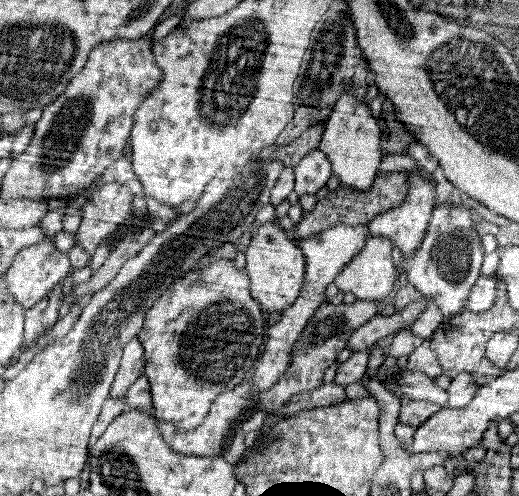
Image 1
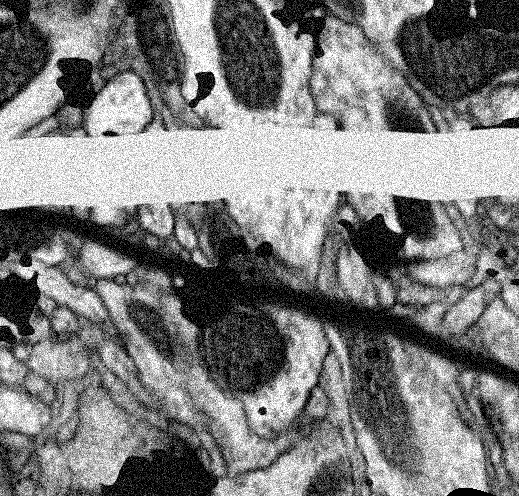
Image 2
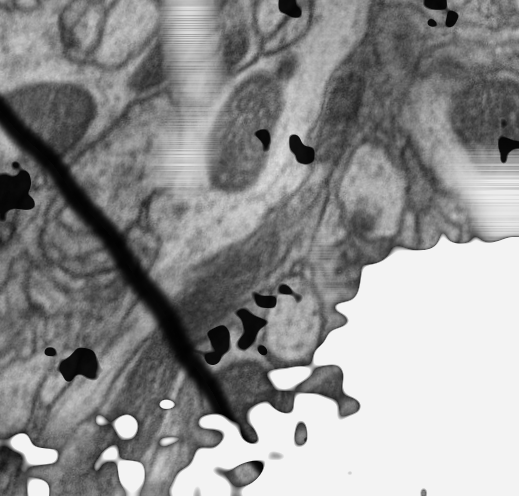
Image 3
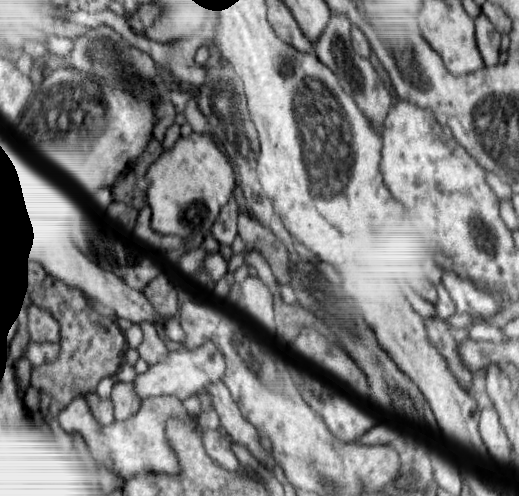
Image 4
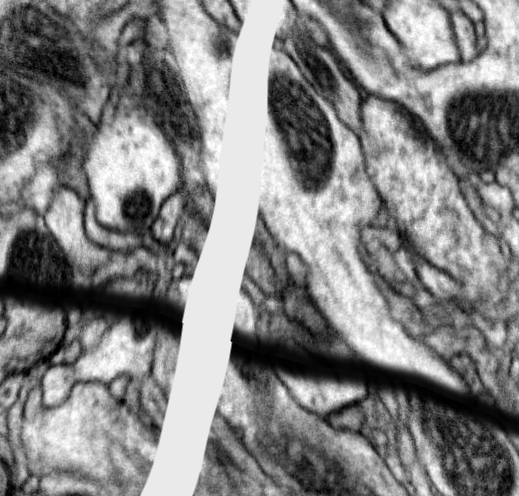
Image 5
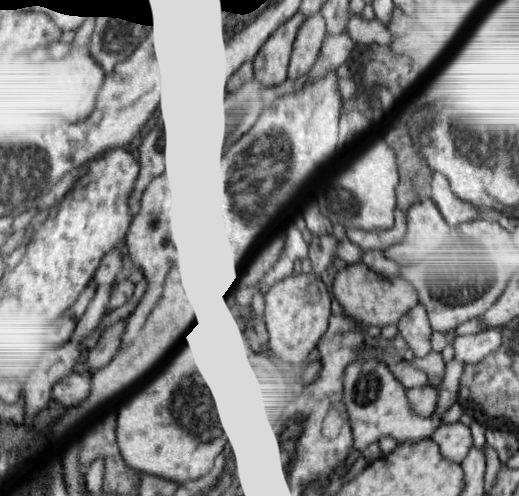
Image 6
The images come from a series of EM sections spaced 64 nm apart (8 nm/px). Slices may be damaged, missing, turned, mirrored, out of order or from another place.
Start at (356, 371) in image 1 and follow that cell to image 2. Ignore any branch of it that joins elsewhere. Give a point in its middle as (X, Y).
(117, 360)

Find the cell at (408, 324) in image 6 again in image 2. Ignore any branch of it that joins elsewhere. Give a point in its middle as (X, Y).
(78, 278)

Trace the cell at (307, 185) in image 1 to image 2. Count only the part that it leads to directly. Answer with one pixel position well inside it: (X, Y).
(155, 217)

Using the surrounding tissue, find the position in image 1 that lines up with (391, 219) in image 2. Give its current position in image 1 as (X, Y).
(78, 164)

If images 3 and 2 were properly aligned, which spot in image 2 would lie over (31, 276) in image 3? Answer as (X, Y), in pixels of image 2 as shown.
(479, 295)

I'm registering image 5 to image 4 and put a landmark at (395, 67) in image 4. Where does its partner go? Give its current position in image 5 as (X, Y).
(359, 58)

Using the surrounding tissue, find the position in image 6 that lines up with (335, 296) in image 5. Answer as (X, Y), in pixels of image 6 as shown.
(160, 337)

